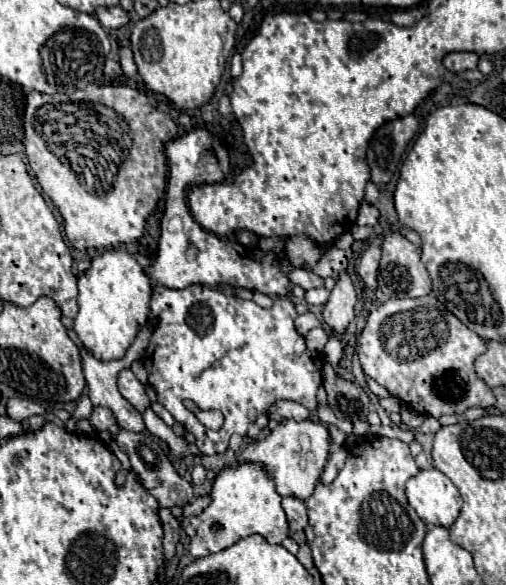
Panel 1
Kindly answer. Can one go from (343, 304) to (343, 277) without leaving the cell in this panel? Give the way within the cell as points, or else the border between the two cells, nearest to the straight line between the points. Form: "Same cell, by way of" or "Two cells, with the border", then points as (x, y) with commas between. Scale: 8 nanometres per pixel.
Same cell, by way of (343, 300)

